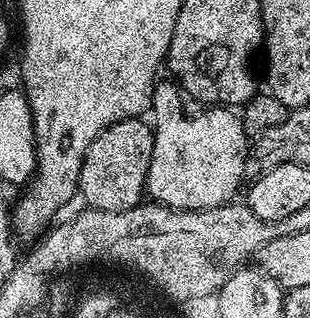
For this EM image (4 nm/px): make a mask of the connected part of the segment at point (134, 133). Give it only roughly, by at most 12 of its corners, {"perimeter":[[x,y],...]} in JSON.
{"perimeter":[[113,123],[89,143],[78,196],[90,208],[142,202],[154,128]]}

